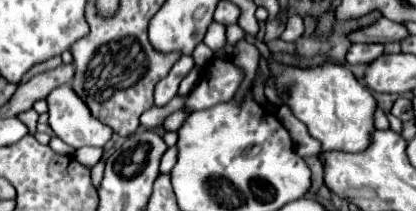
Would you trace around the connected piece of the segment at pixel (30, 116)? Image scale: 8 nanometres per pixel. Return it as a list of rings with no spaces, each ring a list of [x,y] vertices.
[[[32,108],[28,111],[19,113],[17,117],[28,127],[29,134],[34,135],[36,132],[39,114]]]

